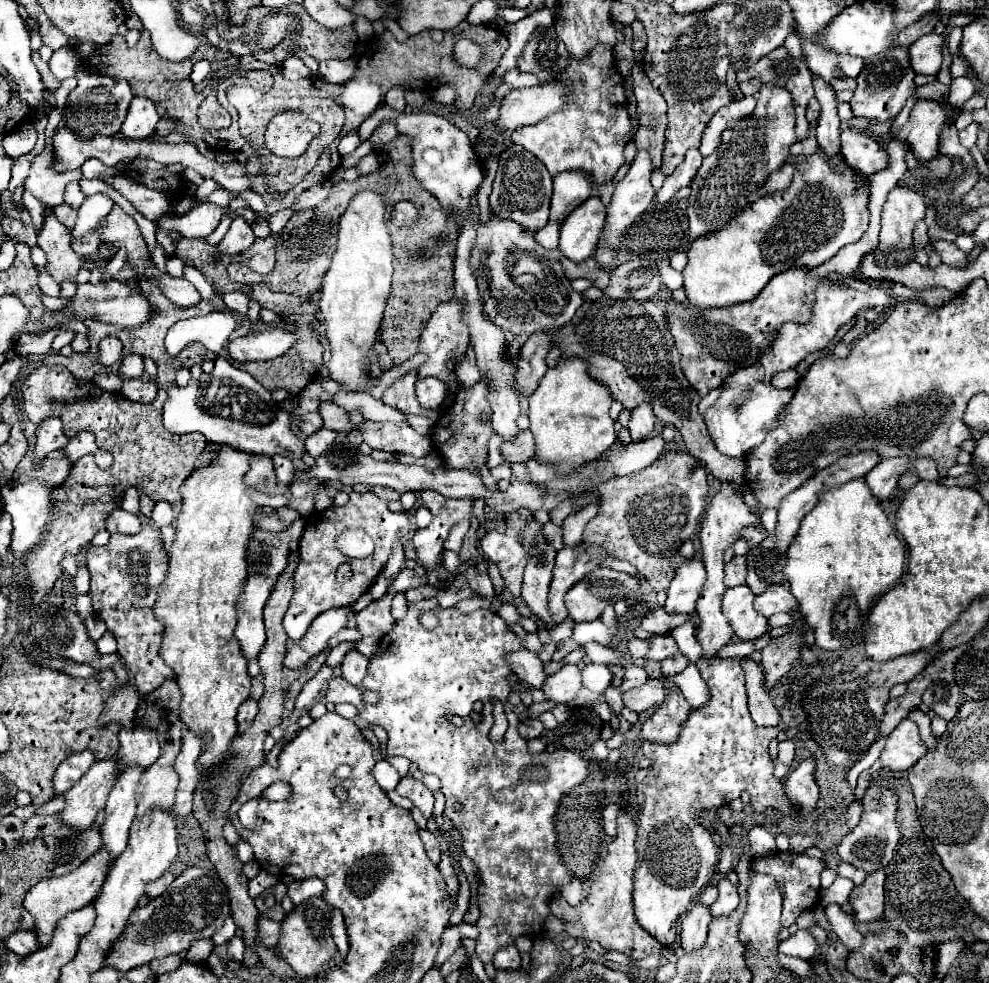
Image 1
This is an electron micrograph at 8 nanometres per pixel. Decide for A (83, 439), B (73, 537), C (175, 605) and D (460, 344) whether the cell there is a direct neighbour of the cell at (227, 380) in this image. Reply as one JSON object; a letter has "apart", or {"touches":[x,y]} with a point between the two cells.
{"A":"apart","B":{"touches":[172,431]},"C":{"touches":[234,447]},"D":"apart"}

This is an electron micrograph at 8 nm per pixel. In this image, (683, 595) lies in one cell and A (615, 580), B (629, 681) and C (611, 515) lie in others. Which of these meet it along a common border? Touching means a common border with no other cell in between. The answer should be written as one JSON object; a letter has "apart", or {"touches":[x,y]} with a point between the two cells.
{"A":"apart","B":"apart","C":{"touches":[673,577]}}

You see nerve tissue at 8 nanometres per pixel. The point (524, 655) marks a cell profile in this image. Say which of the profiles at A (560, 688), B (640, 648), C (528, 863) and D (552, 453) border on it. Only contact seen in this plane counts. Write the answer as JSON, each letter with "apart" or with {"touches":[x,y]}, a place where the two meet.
{"A":{"touches":[544,681]},"B":"apart","C":{"touches":[507,660]},"D":"apart"}

